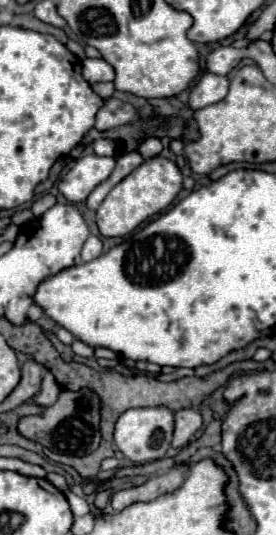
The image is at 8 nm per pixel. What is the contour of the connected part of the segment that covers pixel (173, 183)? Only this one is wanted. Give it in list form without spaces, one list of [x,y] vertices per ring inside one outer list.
[[[158,156],[142,162],[130,176],[126,176],[118,186],[112,188],[112,192],[104,198],[104,202],[96,210],[96,224],[100,228],[100,234],[112,238],[134,232],[144,220],[166,210],[180,190],[182,190],[182,174],[172,160]]]

